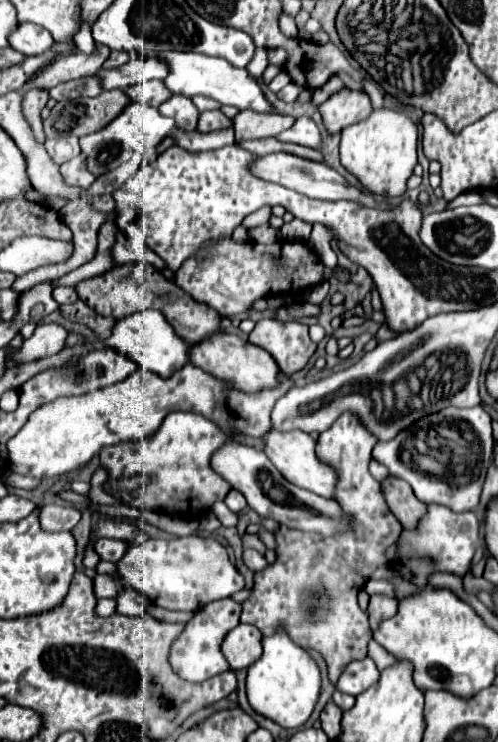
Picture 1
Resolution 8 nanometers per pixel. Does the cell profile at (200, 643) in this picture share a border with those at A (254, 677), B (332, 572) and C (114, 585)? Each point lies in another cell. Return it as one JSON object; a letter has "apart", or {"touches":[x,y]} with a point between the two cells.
{"A":"apart","B":{"touches":[240,613]},"C":{"touches":[213,601]}}

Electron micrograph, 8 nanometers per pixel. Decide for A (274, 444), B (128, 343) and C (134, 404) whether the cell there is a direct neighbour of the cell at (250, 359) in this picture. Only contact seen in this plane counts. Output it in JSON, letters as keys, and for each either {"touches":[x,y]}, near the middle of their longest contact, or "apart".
{"A":"apart","B":{"touches":[187,354]},"C":{"touches":[232,383]}}

